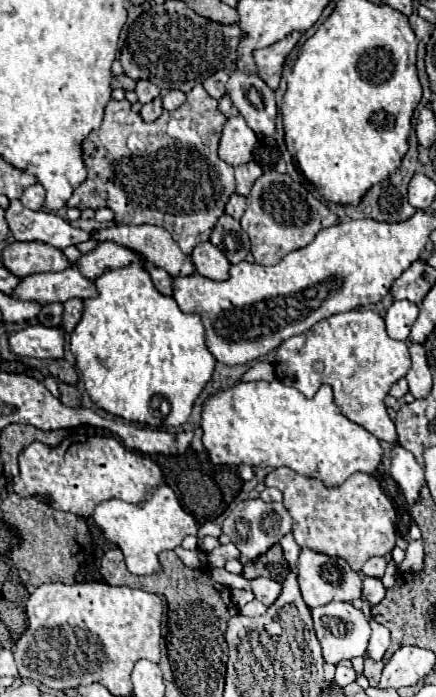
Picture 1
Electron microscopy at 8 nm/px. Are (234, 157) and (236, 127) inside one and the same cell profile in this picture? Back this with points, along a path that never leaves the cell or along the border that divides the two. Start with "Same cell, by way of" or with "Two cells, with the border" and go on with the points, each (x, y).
Same cell, by way of (228, 130)

